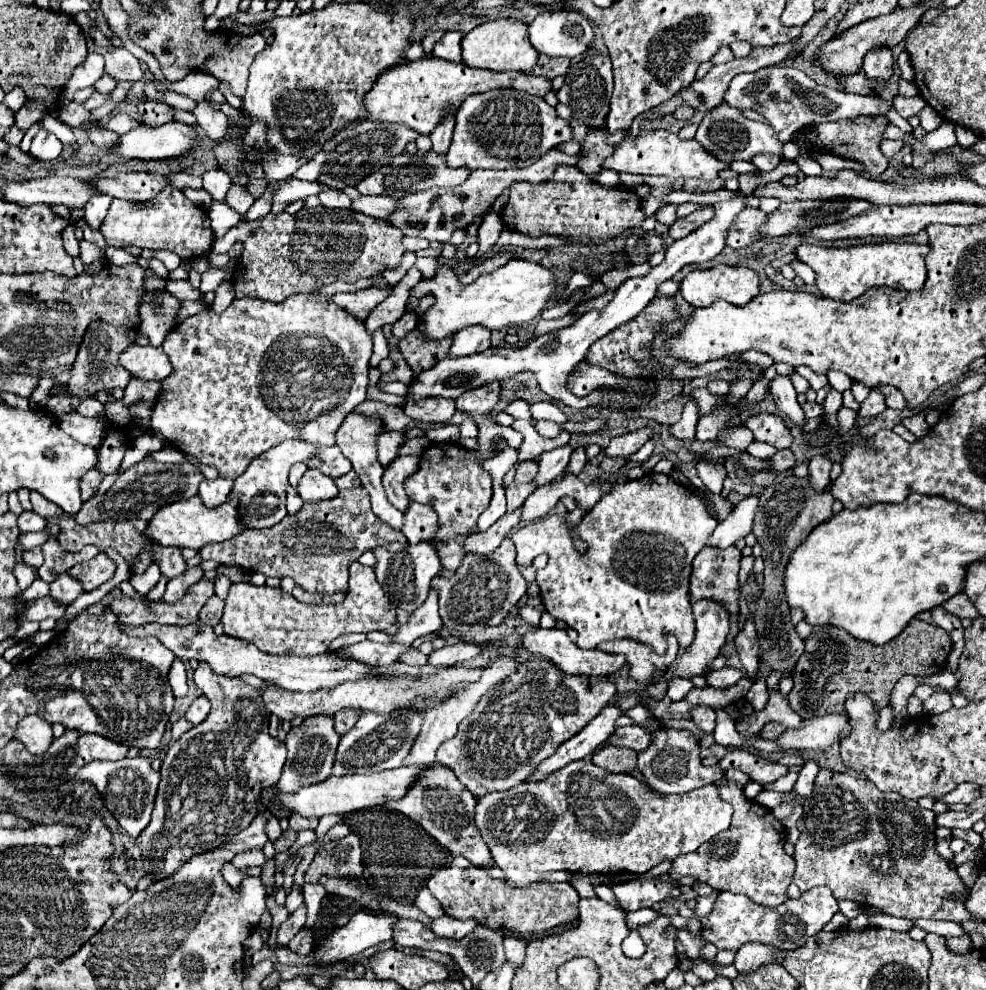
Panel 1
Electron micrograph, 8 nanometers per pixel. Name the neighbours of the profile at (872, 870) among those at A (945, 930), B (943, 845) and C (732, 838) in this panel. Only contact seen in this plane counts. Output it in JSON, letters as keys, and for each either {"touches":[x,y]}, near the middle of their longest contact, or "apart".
{"A":{"touches":[933,919]},"B":{"touches":[937,852]},"C":{"touches":[794,869]}}

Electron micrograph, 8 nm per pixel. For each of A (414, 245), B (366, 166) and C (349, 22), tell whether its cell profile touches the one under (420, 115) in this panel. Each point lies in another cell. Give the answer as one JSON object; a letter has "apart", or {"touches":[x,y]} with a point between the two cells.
{"A":"apart","B":{"touches":[391,123]},"C":{"touches":[371,85]}}

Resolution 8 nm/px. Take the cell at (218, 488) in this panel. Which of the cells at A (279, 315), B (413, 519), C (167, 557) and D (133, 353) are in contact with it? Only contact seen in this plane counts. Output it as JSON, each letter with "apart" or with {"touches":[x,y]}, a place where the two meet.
{"A":{"touches":[227,476]},"B":"apart","C":"apart","D":"apart"}

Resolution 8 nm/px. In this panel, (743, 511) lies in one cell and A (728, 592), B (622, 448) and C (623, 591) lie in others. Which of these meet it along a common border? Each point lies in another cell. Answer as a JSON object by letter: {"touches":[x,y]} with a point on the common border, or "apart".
{"A":{"touches":[719,547]},"B":"apart","C":{"touches":[712,532]}}

